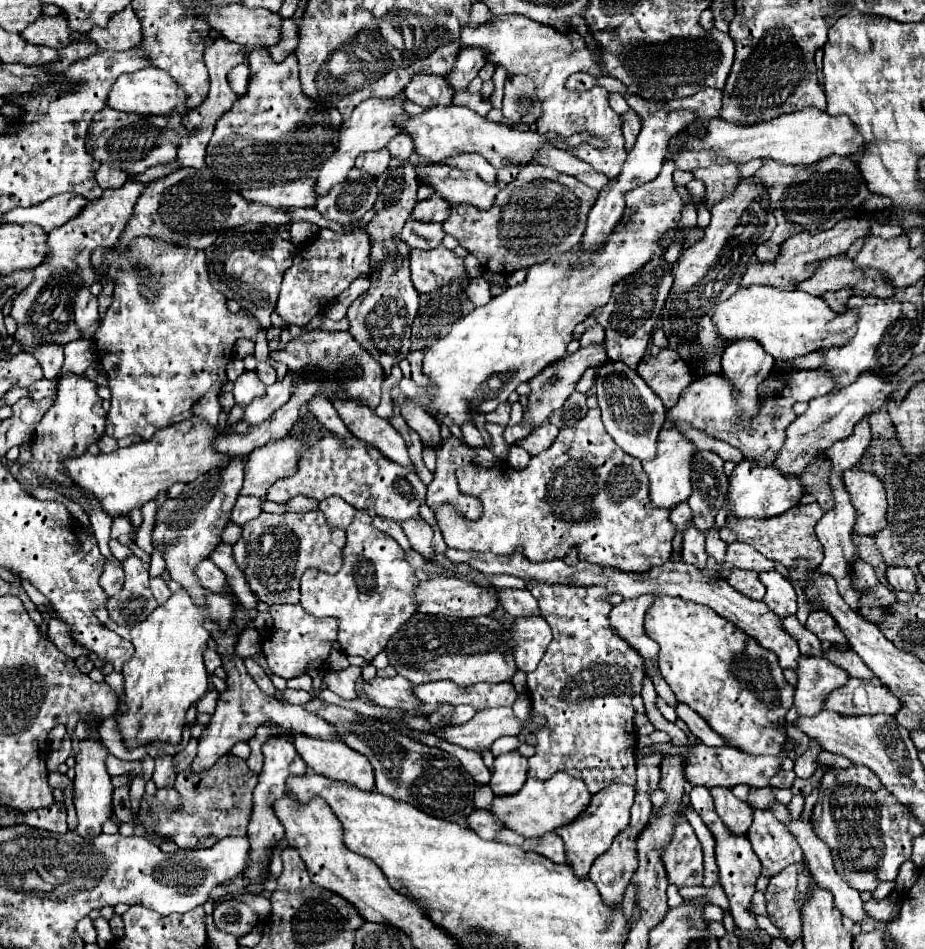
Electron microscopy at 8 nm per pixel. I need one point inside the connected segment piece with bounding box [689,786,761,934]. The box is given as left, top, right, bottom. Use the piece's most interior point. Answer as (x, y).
(739, 867)

